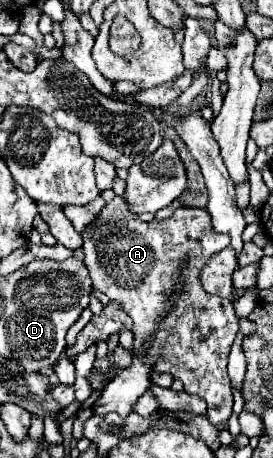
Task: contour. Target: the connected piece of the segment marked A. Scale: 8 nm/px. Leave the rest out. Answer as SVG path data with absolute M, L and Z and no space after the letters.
M176 208L172 216L164 220L140 222L138 218L104 224L84 238L84 264L92 278L92 288L104 292L112 302L132 318L134 354L150 372L168 372L184 384L184 390L200 396L206 404L206 418L212 424L228 422L232 414L232 384L226 374L228 352L238 334L236 314L230 300L204 292L200 284L200 272L210 262L212 254L228 246L228 236L214 232L212 216L206 208Z

